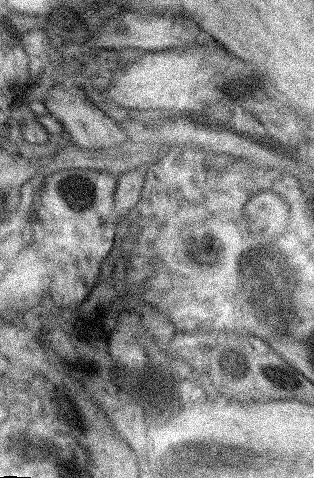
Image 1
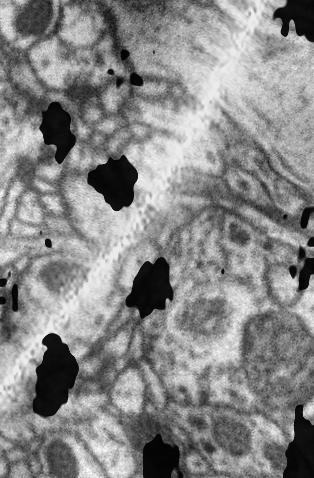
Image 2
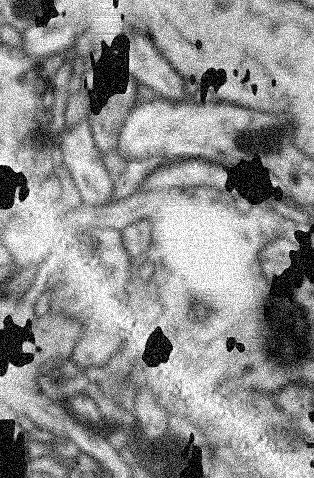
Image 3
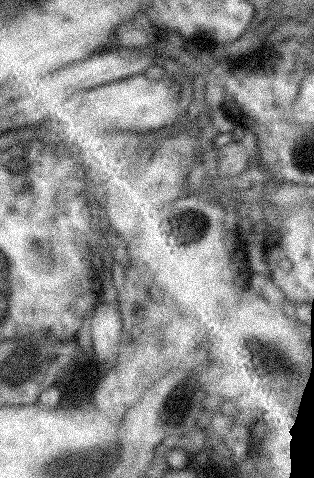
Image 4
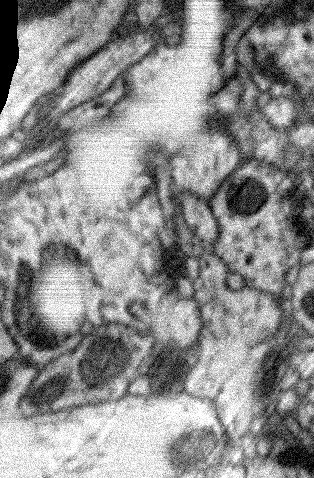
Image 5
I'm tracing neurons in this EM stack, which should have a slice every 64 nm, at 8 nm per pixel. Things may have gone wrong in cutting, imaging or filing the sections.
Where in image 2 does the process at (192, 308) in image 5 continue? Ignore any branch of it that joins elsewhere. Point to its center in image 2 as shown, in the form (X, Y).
(129, 393)

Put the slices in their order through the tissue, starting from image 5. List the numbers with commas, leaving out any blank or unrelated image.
5, 4, 2, 1, 3

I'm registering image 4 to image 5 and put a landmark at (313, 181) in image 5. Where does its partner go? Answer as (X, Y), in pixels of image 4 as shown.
(262, 216)

